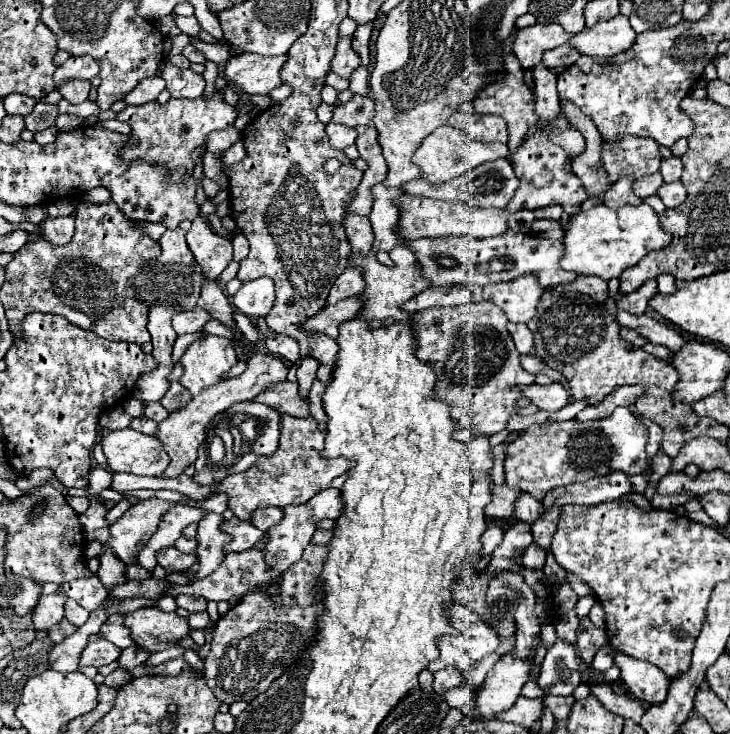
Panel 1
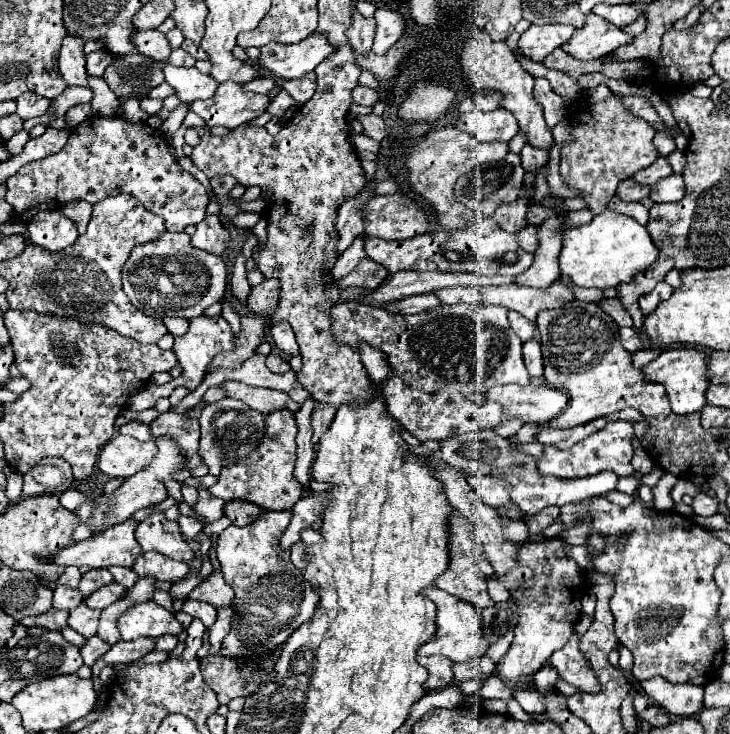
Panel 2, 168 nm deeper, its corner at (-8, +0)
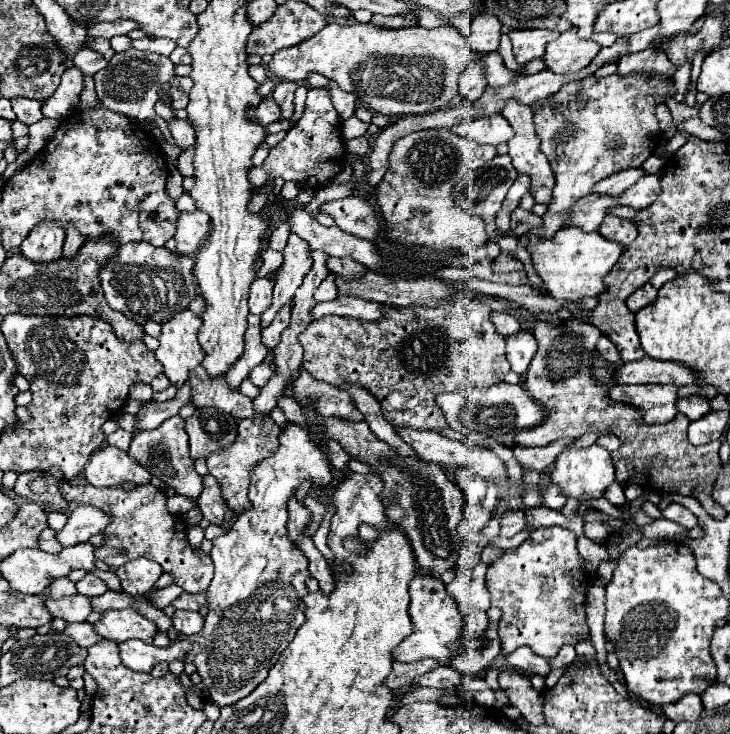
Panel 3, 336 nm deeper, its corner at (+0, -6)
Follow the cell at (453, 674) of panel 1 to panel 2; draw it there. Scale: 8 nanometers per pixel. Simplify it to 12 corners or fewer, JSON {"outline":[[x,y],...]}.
{"outline":[[419,656],[429,670],[429,690],[453,684],[453,662],[445,656]]}

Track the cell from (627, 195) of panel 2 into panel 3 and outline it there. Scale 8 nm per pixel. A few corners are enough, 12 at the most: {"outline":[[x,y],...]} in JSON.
{"outline":[[589,194],[575,202],[565,226],[593,232],[617,206],[611,196]]}

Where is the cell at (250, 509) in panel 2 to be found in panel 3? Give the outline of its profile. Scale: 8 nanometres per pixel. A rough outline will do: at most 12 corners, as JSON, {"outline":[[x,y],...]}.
{"outline":[[203,476],[197,506],[211,524],[233,524],[215,478]]}

